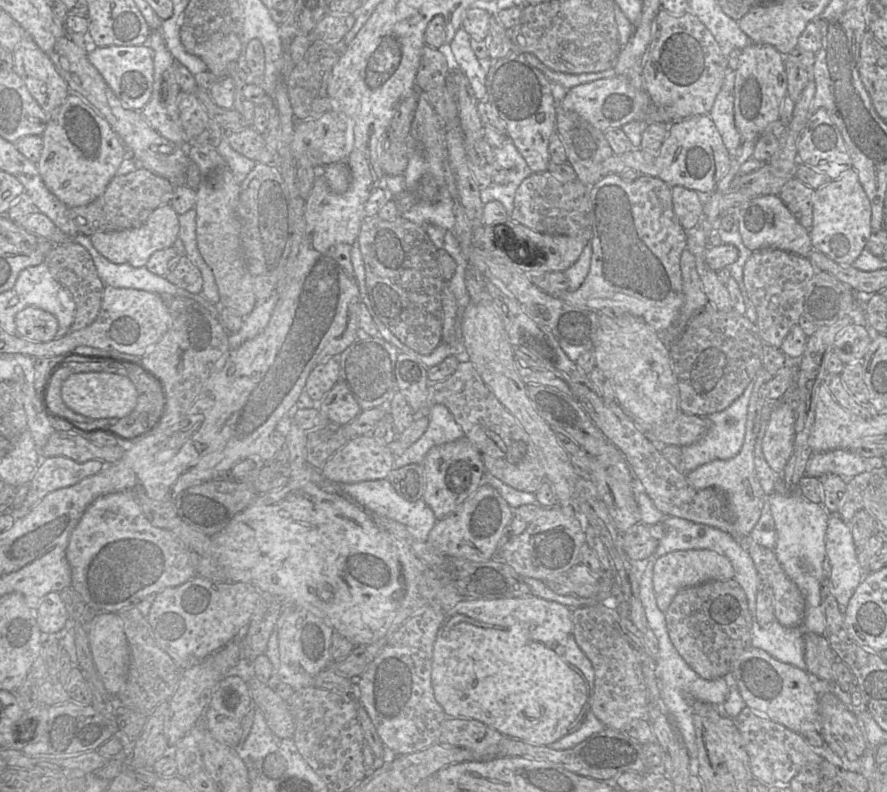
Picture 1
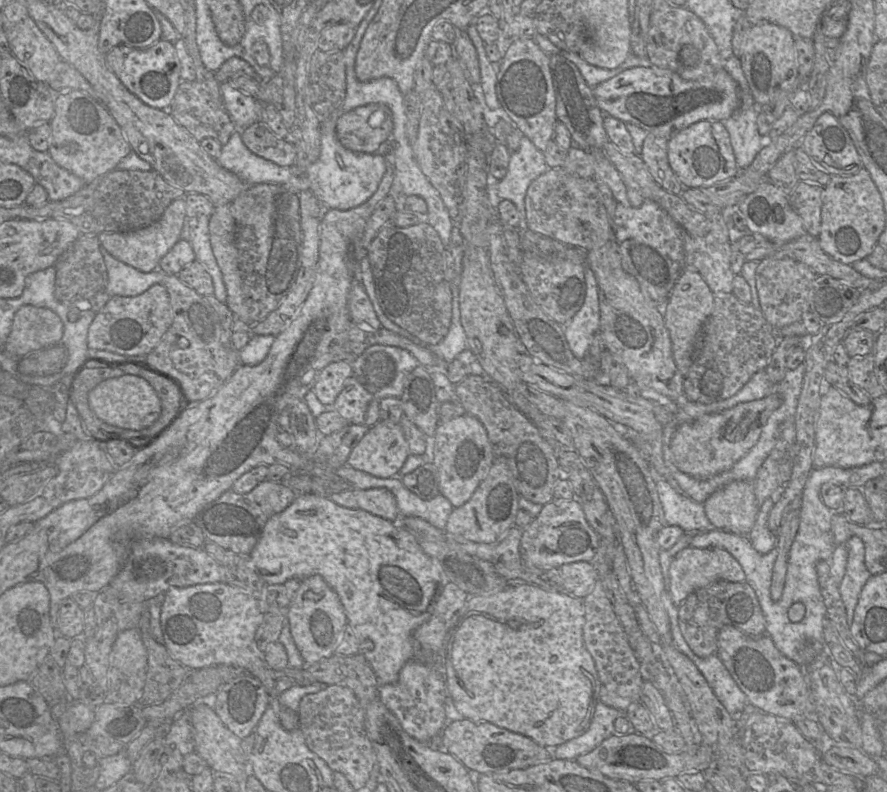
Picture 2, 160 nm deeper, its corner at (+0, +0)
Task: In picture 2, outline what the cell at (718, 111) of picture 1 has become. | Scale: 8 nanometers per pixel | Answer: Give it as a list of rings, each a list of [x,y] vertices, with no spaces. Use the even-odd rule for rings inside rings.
[[[732,56],[724,64],[725,69],[738,84],[740,106],[723,122],[729,133],[739,171],[746,169],[766,143],[757,127],[758,107],[741,68],[740,59]]]

